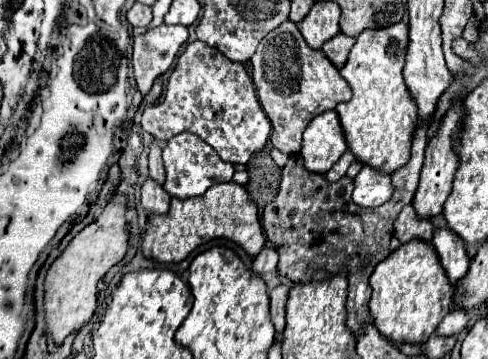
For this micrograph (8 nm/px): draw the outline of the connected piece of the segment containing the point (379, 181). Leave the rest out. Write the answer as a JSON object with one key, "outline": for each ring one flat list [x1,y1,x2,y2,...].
{"outline":[[362,167,362,171,354,177,354,193,352,201,360,207,378,207,386,203,394,193,390,175,378,175,378,171,370,171,370,167]]}

